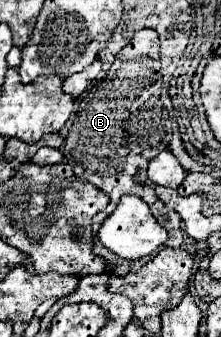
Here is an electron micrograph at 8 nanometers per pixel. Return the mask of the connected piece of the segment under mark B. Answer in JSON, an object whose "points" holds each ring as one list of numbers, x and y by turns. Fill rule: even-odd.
{"points":[[144,28,136,32,134,38,128,42,128,46,118,52,106,76,100,82,96,82,90,92,82,94,76,100,72,126,64,146,60,148,60,152,64,154,64,160,72,166,74,174,78,178,84,178,86,182,92,182,110,198,109,205,98,212,92,221,93,252,106,260,108,274,116,274,116,276,128,274,137,267,137,263,112,254,100,244,97,231,102,222,114,212,122,196,130,192,134,192,134,195,139,196,149,205,154,218,170,234,170,240,165,242,164,246,180,248,182,244,182,220,174,210,170,210,156,198,154,184,146,178,148,162,170,146,174,128,180,128,178,126,182,124,180,118,184,118,180,110,186,112,186,108,174,108,174,106,166,108,160,98,162,74,160,74,158,50,160,50,160,40,154,30]]}

